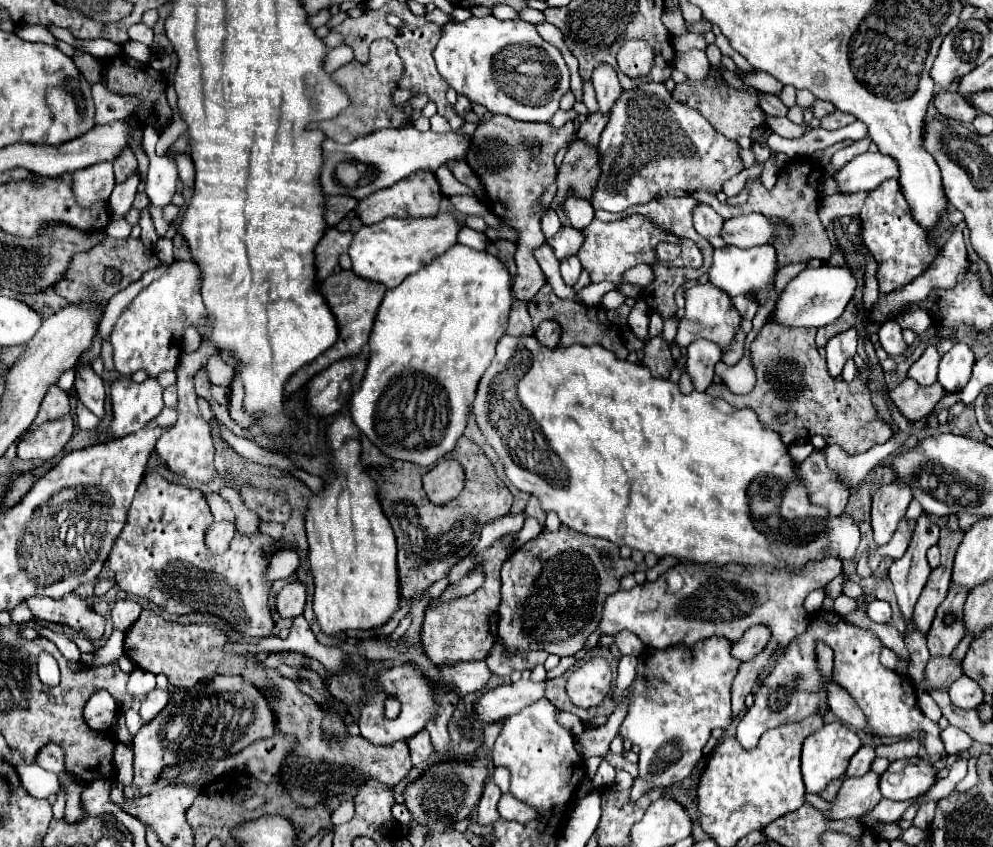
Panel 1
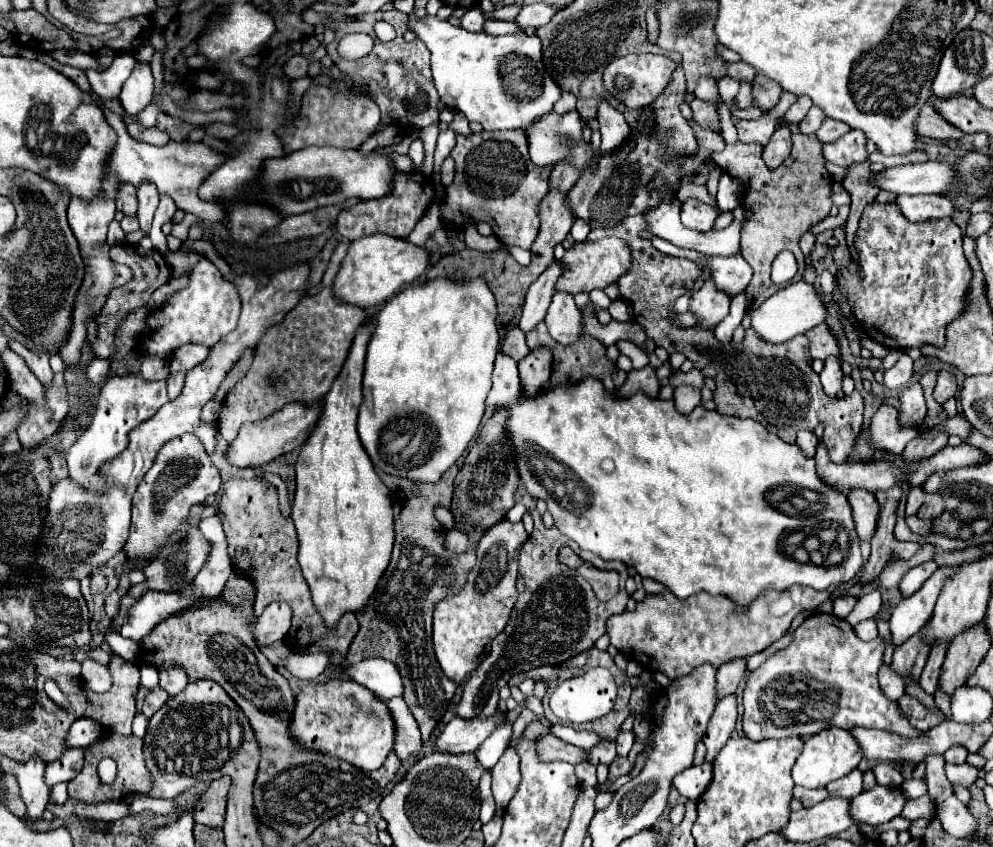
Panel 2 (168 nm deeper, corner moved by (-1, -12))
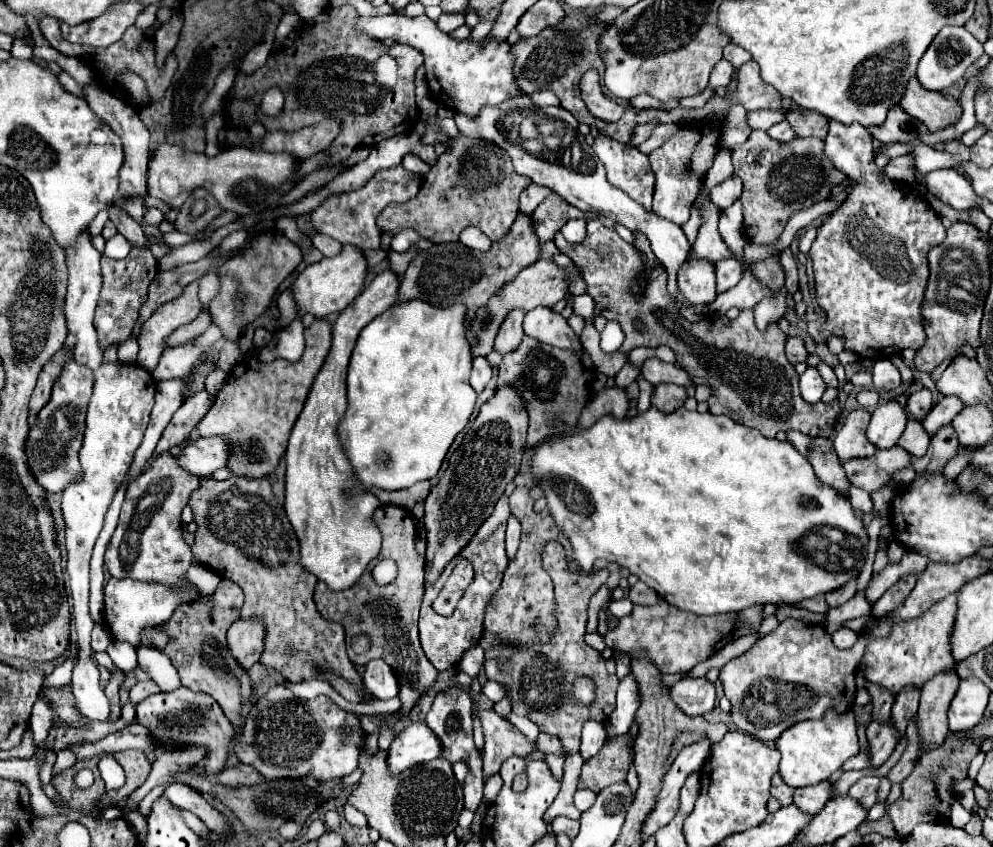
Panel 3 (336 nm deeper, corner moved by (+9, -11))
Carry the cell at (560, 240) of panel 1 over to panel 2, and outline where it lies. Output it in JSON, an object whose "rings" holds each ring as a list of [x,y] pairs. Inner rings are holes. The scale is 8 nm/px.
{"rings":[[[553,261],[551,269],[543,271],[543,275],[539,275],[537,281],[529,287],[523,303],[521,321],[519,321],[519,329],[523,333],[529,333],[531,329],[535,329],[539,321],[543,321],[543,315],[547,313],[547,307],[555,293],[557,275],[559,275],[559,261]]]}

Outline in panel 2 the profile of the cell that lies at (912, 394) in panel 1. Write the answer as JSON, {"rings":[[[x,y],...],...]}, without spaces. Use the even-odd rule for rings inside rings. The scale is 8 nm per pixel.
{"rings":[[[881,405],[871,417],[869,425],[869,445],[871,449],[881,449],[885,453],[901,455],[905,445],[919,431],[903,431],[897,423],[897,411],[893,405]]]}

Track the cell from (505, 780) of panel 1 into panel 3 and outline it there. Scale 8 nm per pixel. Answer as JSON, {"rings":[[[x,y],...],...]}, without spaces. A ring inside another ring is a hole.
{"rings":[[[499,772],[493,774],[493,776],[489,776],[485,780],[485,800],[487,800],[487,806],[493,804],[493,800],[497,798],[497,794],[499,794],[501,788],[503,788],[503,778],[501,778]]]}

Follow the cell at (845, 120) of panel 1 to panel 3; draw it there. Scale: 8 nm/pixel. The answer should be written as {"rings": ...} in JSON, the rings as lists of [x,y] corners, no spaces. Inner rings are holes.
{"rings":[[[791,110],[787,112],[787,120],[795,128],[797,136],[825,138],[829,132],[829,118],[815,110]]]}

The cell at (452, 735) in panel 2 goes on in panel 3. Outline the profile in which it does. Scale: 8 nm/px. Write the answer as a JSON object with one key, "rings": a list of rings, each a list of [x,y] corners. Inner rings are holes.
{"rings":[[[415,722],[407,726],[389,746],[389,768],[399,774],[415,764],[429,762],[441,754],[441,740],[425,722]]]}

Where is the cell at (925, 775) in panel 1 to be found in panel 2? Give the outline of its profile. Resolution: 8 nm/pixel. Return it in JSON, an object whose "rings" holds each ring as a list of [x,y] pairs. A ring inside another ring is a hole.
{"rings":[[[873,787],[869,791],[861,791],[849,801],[849,815],[853,823],[859,827],[861,823],[867,825],[881,825],[897,817],[905,805],[905,797],[899,789],[891,787]]]}

